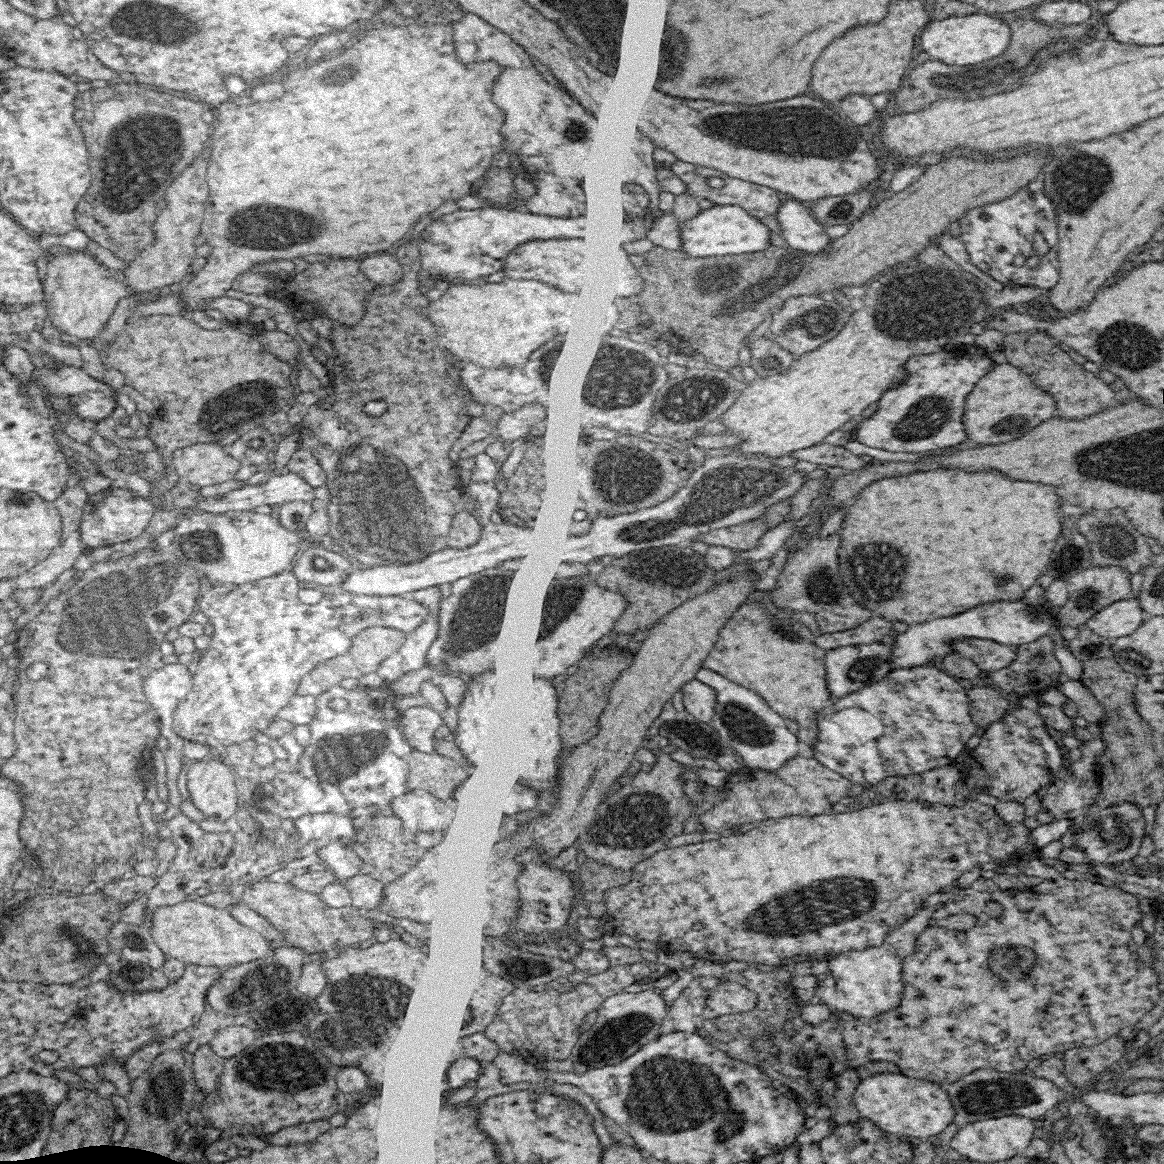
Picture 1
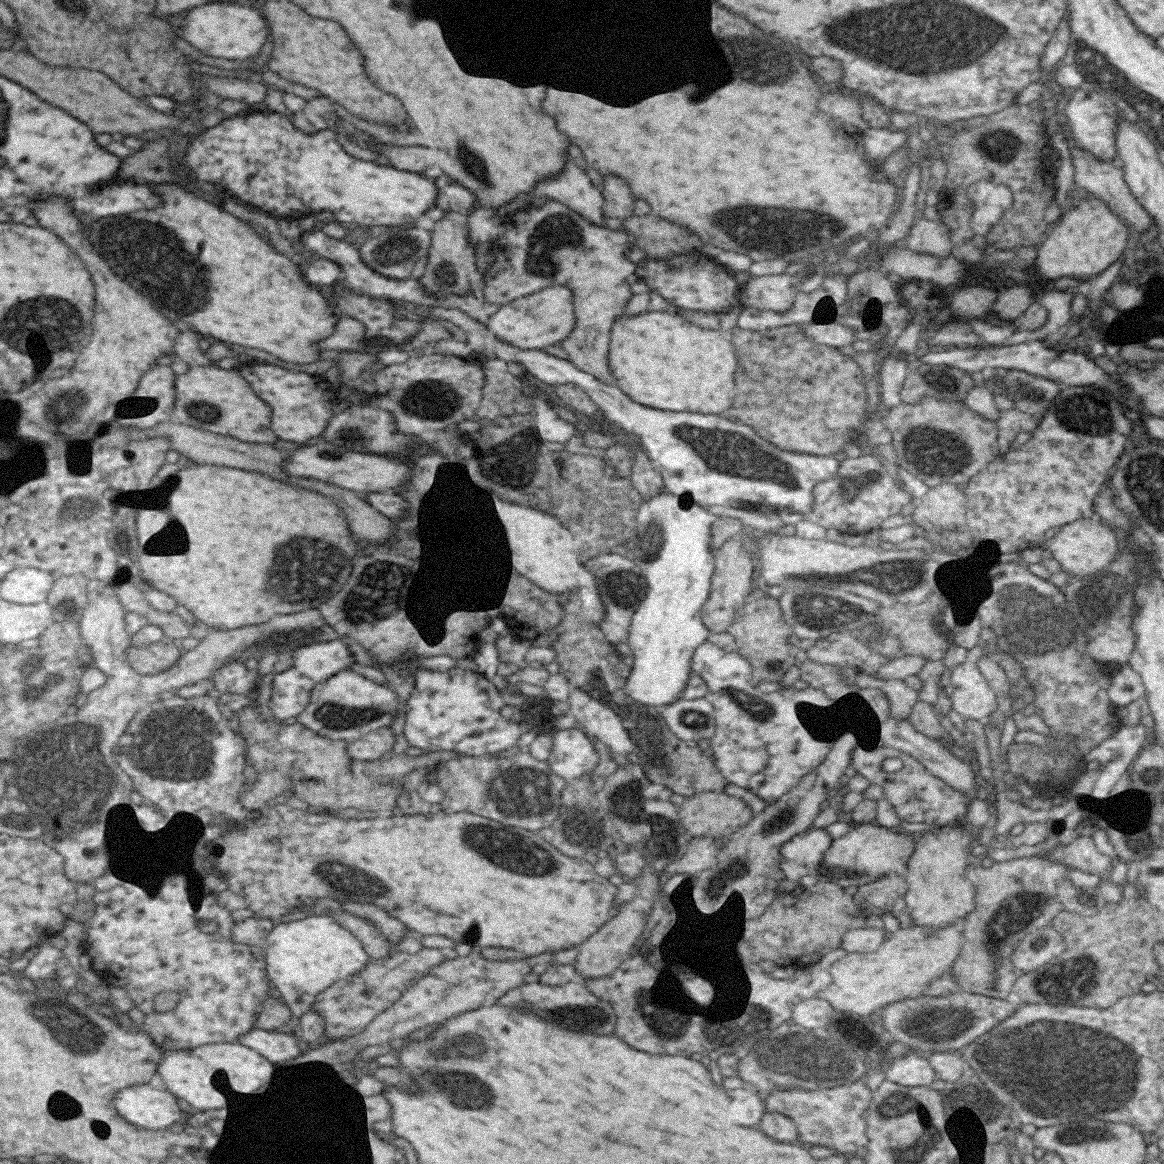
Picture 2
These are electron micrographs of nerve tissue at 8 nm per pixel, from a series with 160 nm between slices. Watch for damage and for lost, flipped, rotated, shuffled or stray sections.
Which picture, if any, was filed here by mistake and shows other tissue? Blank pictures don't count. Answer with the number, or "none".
none

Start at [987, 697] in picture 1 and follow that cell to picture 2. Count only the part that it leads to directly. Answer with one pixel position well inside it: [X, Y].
[160, 656]

